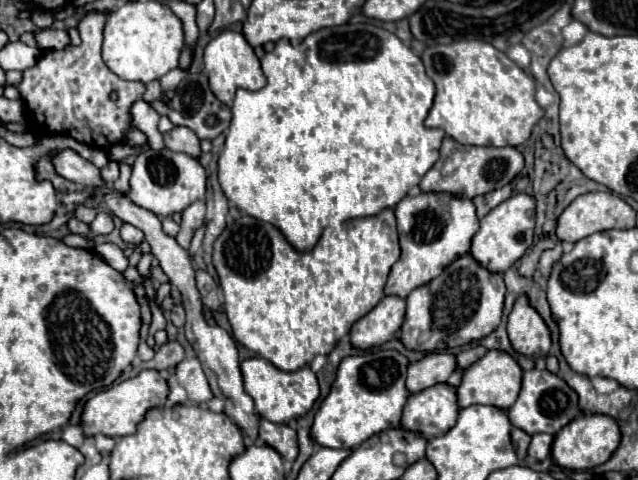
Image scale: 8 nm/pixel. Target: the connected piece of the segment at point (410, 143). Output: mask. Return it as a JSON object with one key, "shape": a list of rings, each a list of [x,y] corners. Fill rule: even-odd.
{"shape":[[[350,22],[350,24],[312,32],[298,44],[292,44],[290,40],[278,40],[274,50],[262,58],[262,70],[268,80],[268,84],[262,90],[236,92],[236,98],[232,104],[232,122],[230,122],[226,142],[218,160],[218,180],[220,180],[224,196],[230,202],[234,202],[240,212],[246,212],[262,222],[274,224],[298,252],[310,252],[310,248],[314,248],[314,244],[318,242],[322,230],[332,222],[376,216],[384,208],[394,208],[414,186],[418,186],[422,176],[438,160],[438,150],[440,150],[444,132],[438,128],[424,126],[424,118],[428,116],[432,108],[432,100],[434,100],[434,82],[426,76],[422,60],[406,44],[402,44],[392,32],[372,24]]]}

